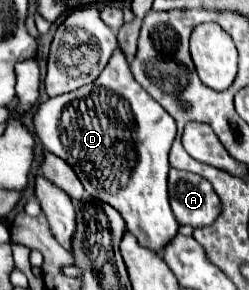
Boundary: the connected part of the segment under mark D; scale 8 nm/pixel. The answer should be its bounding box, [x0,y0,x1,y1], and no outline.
[33,50,177,252]

